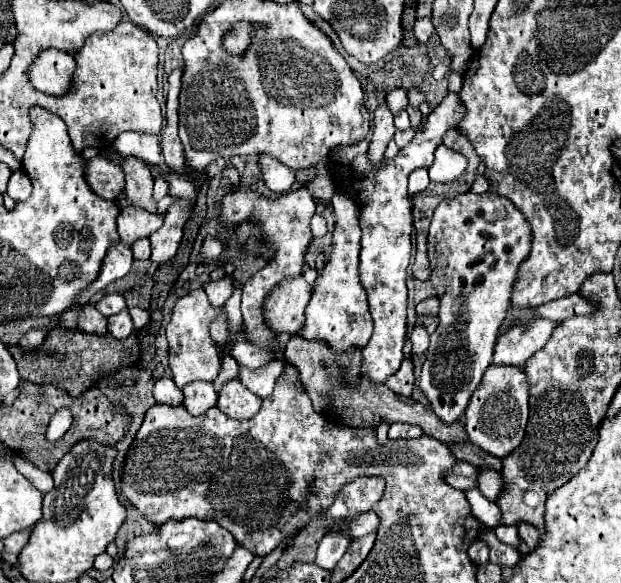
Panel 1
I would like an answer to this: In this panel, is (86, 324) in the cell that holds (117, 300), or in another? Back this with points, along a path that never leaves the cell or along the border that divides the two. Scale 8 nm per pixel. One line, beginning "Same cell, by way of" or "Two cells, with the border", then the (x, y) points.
Two cells, with the border (94, 302), (96, 309), (98, 309), (98, 311), (101, 311), (104, 317), (108, 318)

